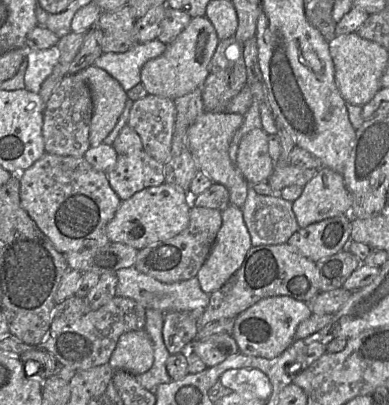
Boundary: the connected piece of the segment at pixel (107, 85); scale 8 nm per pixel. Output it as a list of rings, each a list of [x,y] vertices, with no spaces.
[[[91,65],[79,71],[88,84],[93,101],[89,142],[91,146],[103,143],[112,131],[125,107],[127,93],[120,83],[105,70]]]

